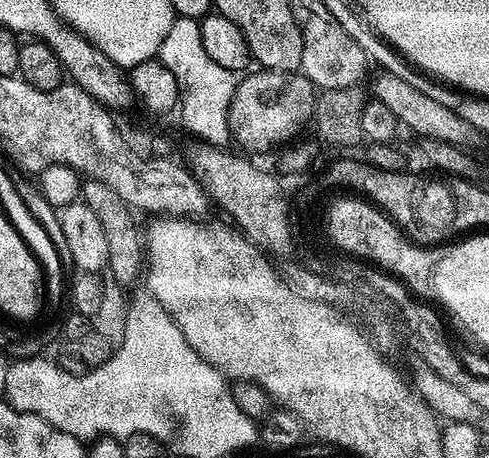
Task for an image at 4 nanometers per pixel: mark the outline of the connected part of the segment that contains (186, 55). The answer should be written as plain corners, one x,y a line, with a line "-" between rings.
176,16
173,27
165,35
165,43
161,43
157,60
165,63
169,71
173,71
173,79
177,79
179,103
177,113
183,116
183,125
192,133
192,138
203,143
222,146
228,140
227,112
237,84
236,74
225,71
214,59
209,59
205,46
201,44
201,27
193,17

